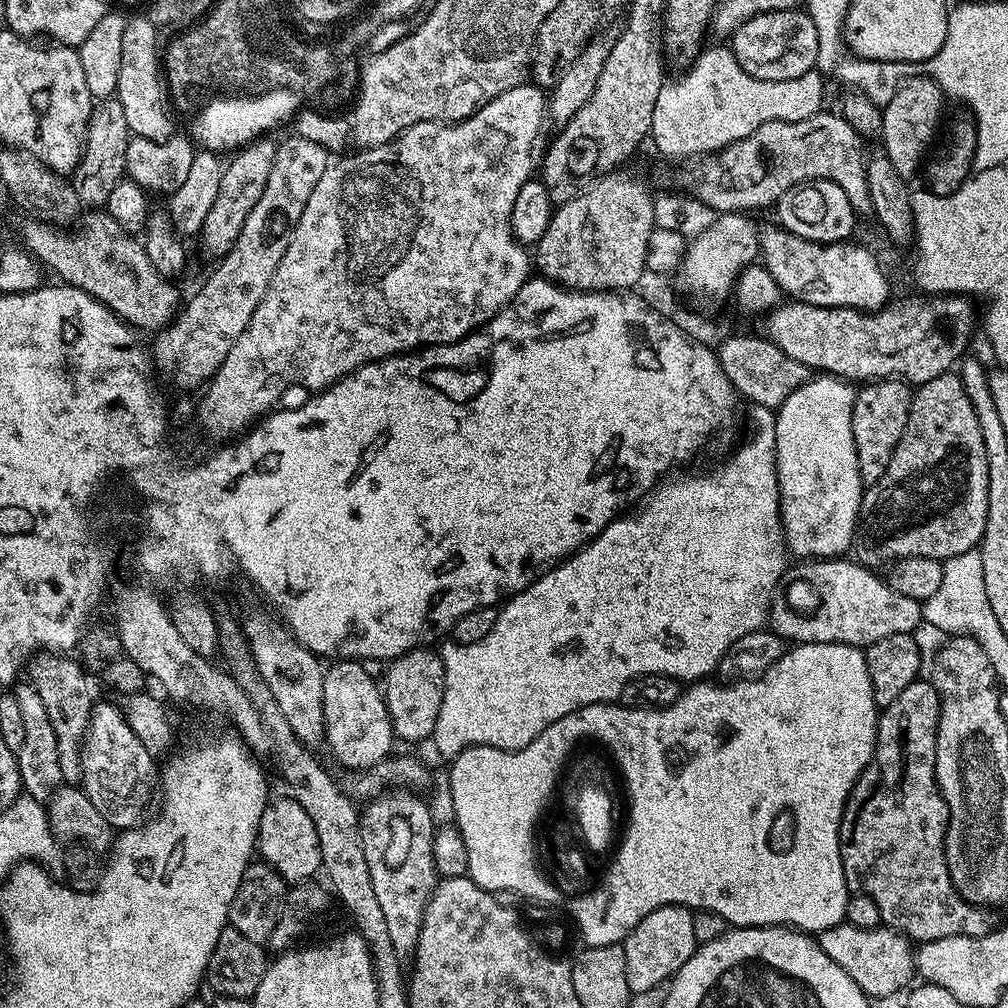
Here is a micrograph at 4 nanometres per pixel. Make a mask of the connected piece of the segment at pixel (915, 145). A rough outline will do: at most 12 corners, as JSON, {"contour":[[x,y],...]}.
{"contour":[[905,79],[882,108],[882,147],[905,178],[937,139],[945,89]]}

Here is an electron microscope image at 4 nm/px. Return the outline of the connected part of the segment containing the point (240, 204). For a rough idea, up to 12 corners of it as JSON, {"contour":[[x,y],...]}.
{"contour":[[261,138],[223,165],[218,196],[198,233],[213,258],[238,242],[274,166]]}

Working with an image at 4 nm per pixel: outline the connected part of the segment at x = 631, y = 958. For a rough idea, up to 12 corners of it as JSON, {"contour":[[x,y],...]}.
{"contour":[[667,904],[622,941],[626,982],[668,984],[696,953],[693,909]]}

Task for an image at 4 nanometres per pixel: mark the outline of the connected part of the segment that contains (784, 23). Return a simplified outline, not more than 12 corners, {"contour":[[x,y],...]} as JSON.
{"contour":[[804,10],[758,14],[732,33],[746,74],[786,82],[815,69]]}

